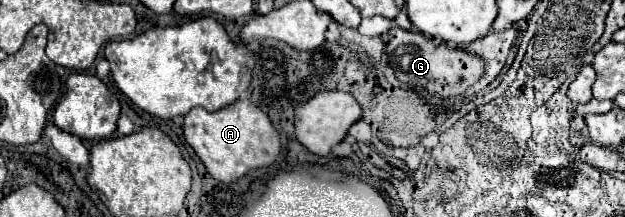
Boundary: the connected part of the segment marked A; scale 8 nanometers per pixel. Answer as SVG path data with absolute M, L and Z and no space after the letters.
M247 98L237 100L217 112L193 108L189 114L185 114L183 134L205 164L207 172L219 182L233 182L235 178L245 176L249 170L271 166L281 150L279 134L269 116Z

